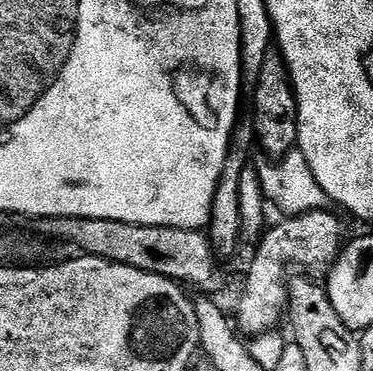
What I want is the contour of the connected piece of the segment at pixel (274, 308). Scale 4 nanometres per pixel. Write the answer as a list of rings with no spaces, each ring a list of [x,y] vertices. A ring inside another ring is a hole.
[[[329,209],[313,210],[307,214],[283,217],[279,226],[274,226],[261,235],[257,243],[258,251],[250,262],[250,271],[246,274],[246,283],[242,286],[242,295],[238,298],[238,318],[236,326],[243,335],[262,334],[270,330],[278,321],[283,321],[288,306],[288,273],[286,269],[297,258],[310,258],[314,270],[329,271],[342,253],[342,222]]]

